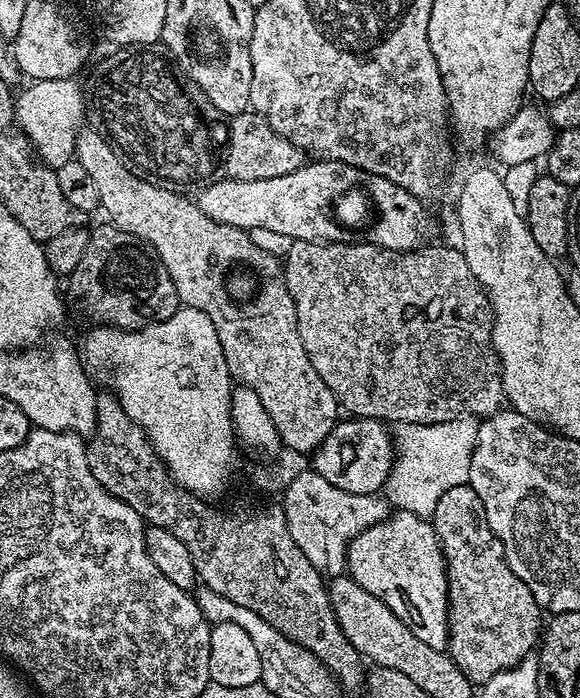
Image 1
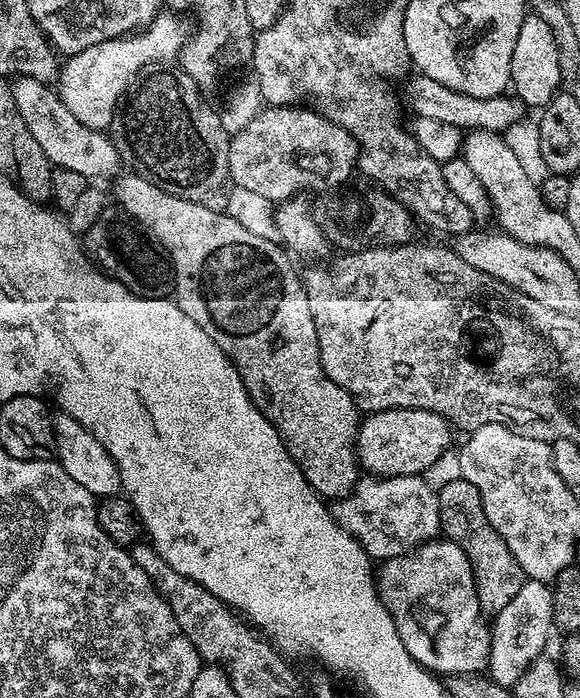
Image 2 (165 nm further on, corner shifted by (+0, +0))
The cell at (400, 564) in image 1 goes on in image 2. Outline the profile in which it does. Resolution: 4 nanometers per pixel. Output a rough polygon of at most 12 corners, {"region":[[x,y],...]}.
{"region":[[430,540],[375,582],[402,646],[440,678],[487,669],[462,546]]}

